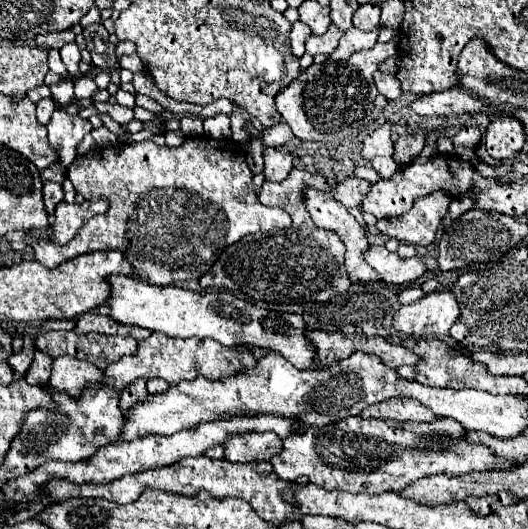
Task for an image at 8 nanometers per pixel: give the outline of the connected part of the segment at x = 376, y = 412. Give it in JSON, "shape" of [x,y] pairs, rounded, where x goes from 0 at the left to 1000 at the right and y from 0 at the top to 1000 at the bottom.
{"shape":[[[742,752],[723,764],[705,764],[686,775],[686,790],[716,790],[716,794],[750,794],[750,798],[822,798],[826,786],[807,775],[795,760],[773,752]]]}

